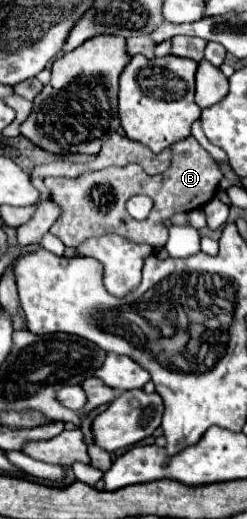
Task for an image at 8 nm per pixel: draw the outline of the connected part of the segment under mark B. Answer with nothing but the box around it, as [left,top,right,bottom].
[44,137,224,249]

